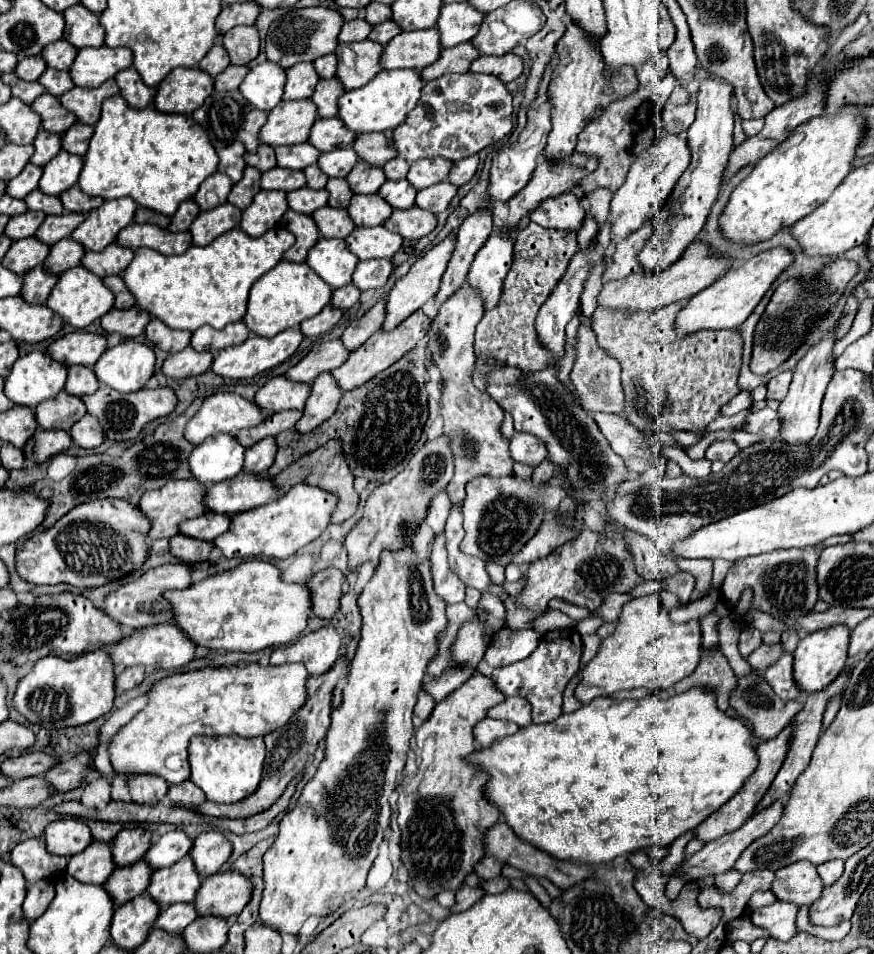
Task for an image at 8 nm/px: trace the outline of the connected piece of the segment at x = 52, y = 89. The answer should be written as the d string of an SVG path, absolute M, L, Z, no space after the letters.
M47 69L39 77L39 83L47 89L47 93L51 93L55 97L61 97L65 91L69 91L69 89L75 87L69 71L59 71L59 69Z

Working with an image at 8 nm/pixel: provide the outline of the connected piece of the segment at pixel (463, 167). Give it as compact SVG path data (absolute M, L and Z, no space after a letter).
M471 155L467 159L461 159L461 161L455 161L451 171L449 171L449 181L457 187L465 185L477 171L477 165L479 165L479 155Z

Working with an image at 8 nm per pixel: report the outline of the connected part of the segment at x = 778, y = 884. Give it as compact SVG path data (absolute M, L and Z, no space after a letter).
M799 861L793 865L787 865L775 873L775 883L771 883L771 893L777 901L789 901L797 907L811 905L815 899L819 899L823 889L823 883L817 875L815 865L807 861Z

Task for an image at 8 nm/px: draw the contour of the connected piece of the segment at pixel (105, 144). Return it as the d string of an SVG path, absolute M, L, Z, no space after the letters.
M113 95L103 101L101 119L95 125L95 133L85 155L85 167L79 177L79 187L83 193L103 199L133 197L141 207L153 209L163 215L173 215L181 201L195 195L199 185L217 171L217 151L207 139L203 127L199 127L193 117L179 113L161 113L155 107L133 109L121 95Z

